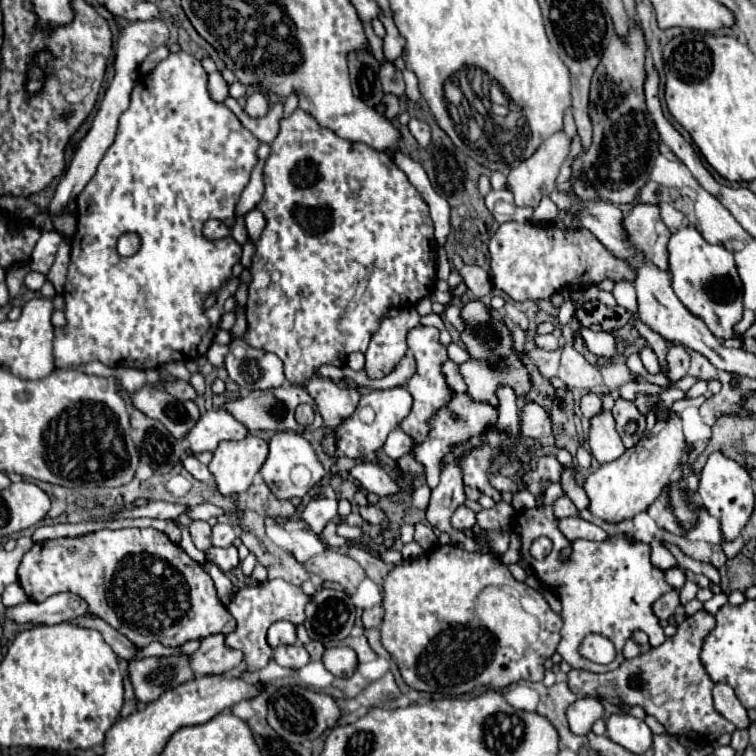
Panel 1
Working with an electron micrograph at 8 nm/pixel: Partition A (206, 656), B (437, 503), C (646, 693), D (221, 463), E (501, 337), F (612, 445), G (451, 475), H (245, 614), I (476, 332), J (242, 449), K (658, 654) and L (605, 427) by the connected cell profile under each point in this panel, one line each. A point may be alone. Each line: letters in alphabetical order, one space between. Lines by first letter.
A
B G
C K
D J
E I
F L
H

